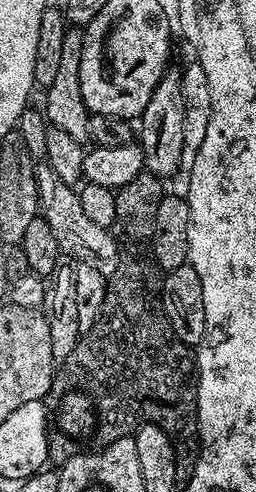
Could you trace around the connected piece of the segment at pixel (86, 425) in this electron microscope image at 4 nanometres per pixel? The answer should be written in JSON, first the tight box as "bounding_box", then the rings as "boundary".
{"bounding_box":[47,173,197,465],"boundary":[[[142,173],[135,177],[135,181],[127,181],[127,185],[116,188],[115,191],[115,221],[111,228],[114,241],[118,249],[118,265],[112,274],[108,276],[105,284],[105,296],[99,304],[96,319],[91,326],[78,338],[73,352],[56,368],[53,376],[53,384],[47,396],[47,414],[49,417],[49,458],[54,464],[60,465],[65,463],[70,455],[80,455],[87,451],[102,451],[107,445],[111,445],[120,439],[128,439],[136,432],[138,427],[144,423],[154,423],[161,426],[161,411],[157,407],[169,407],[173,403],[173,395],[177,395],[177,407],[185,403],[189,407],[189,431],[168,431],[167,437],[170,439],[173,435],[193,435],[193,405],[197,402],[197,360],[190,344],[179,341],[175,333],[169,327],[168,321],[165,320],[165,312],[161,310],[161,280],[163,272],[153,260],[153,230],[155,229],[155,213],[159,209],[159,201],[167,193],[166,188],[161,188],[162,180],[156,175]]]}

